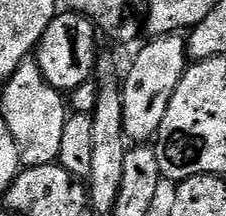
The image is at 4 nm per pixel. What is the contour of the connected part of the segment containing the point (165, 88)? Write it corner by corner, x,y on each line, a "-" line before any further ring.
180,33
153,36
148,40
150,42
134,56
129,71
124,71
121,83
123,128
125,129
126,139
133,144
149,144
156,139
159,124
163,124
163,112
167,112
167,104
171,104
171,96
175,96
175,88
179,88
179,80
185,75
187,65
185,38

